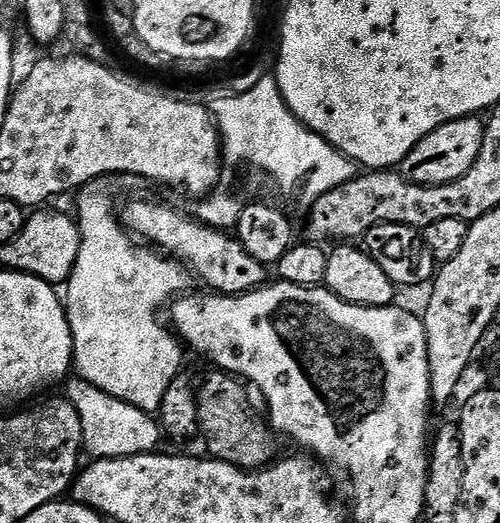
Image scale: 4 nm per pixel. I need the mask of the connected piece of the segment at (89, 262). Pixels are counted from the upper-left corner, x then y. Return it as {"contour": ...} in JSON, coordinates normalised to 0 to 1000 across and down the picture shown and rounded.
{"contour":[[[188,348],[160,361],[150,419],[162,442],[158,493],[138,526],[126,558],[134,616],[146,648],[146,704],[152,717],[206,746],[226,761],[242,763],[300,792],[322,786],[326,753],[350,721],[364,717],[360,648],[336,625],[322,621],[314,595],[348,570],[376,560],[380,514],[360,497],[344,495],[298,470],[272,474],[268,453],[242,434],[236,407],[226,405],[226,382],[200,350]]]}

